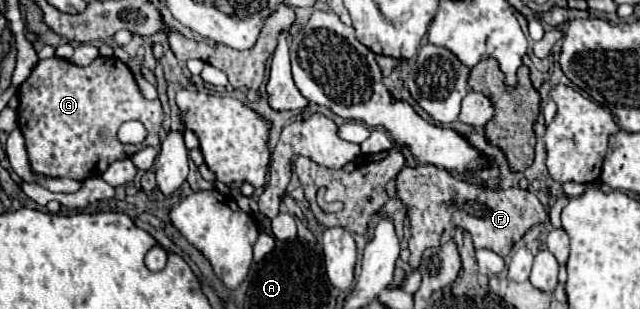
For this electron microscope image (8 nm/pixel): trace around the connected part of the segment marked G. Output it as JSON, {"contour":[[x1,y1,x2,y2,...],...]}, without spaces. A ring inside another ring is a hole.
{"contour":[[50,57,50,59,38,61,36,67,32,69,30,77,18,87,18,91,20,91,18,127,26,139,30,165,40,175,68,177,68,179,84,181,90,177,100,177,110,163,114,163,118,159,128,159,136,151,144,149,148,145,152,145,156,149,160,147,158,131,164,121,162,103,158,99,156,101,144,99,132,71,126,67,126,63,122,63,116,57,98,57,88,67,72,65,70,61,60,59,60,57],[124,121,140,121,148,131,146,139,138,145,120,143,116,133]]}

